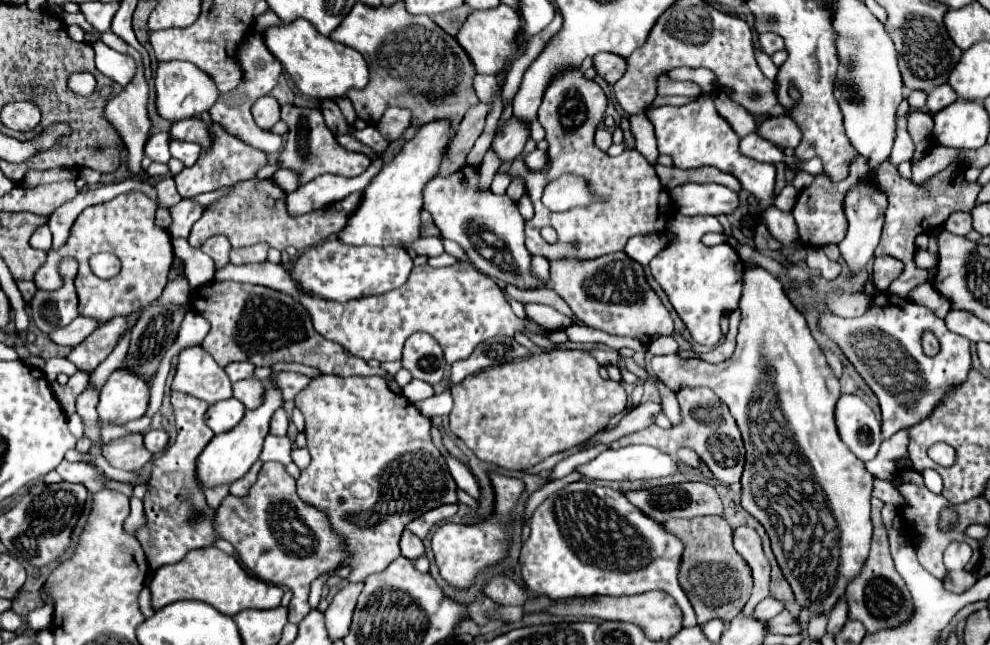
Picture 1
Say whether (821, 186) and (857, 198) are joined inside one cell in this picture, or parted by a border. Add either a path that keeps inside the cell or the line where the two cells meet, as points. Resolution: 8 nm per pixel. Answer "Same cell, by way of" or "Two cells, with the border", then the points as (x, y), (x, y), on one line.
Two cells, with the border (837, 244), (844, 240), (849, 225), (844, 209), (845, 198), (849, 190), (853, 189), (853, 186), (858, 186), (862, 183)

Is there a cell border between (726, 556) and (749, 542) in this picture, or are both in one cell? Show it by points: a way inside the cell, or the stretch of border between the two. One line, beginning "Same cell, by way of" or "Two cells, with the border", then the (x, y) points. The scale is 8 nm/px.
Two cells, with the border (733, 528), (734, 549), (748, 563), (753, 577), (753, 589), (741, 614)

